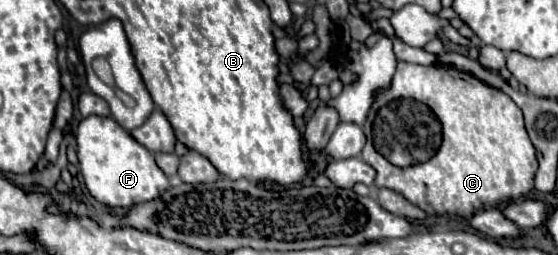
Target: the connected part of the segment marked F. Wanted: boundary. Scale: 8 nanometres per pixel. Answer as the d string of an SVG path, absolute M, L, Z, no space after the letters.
M87 116L77 124L75 130L79 170L85 178L85 186L91 196L111 208L129 208L139 202L157 198L167 190L169 178L155 164L153 154L141 146L127 130L123 130L109 116Z

